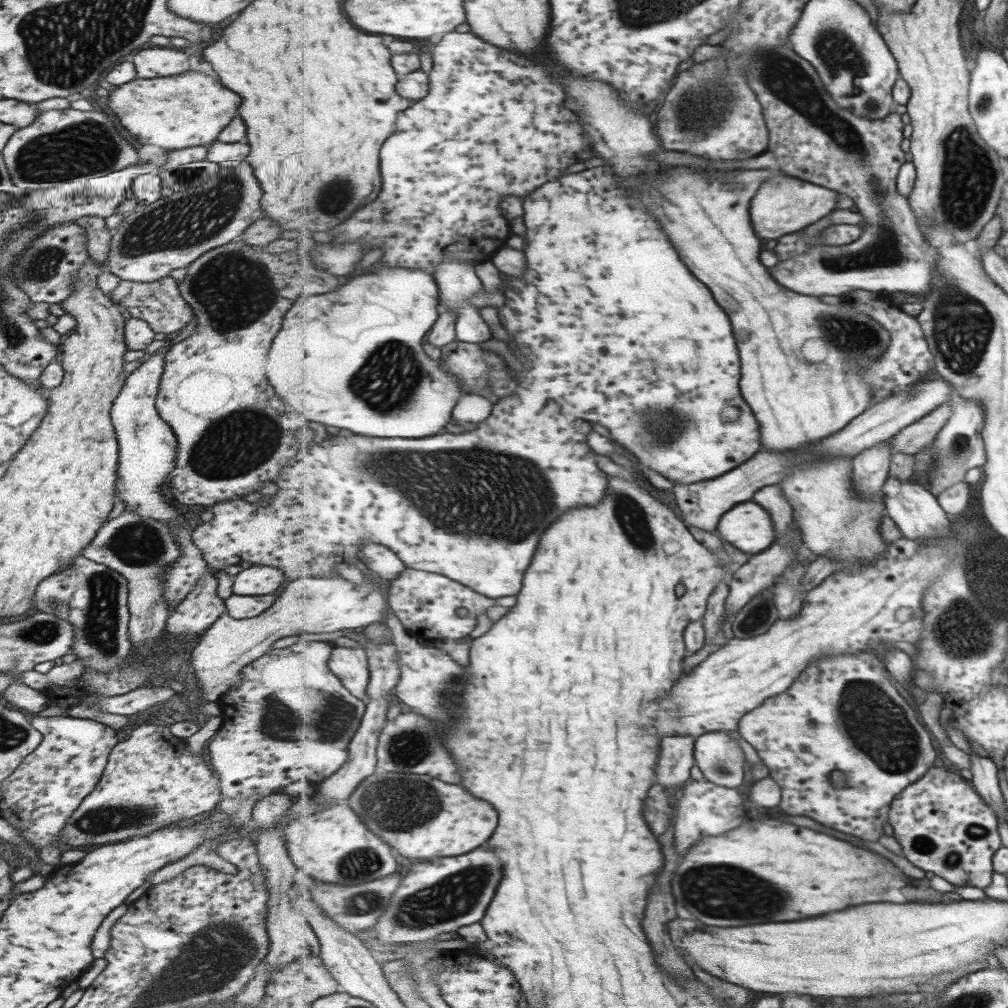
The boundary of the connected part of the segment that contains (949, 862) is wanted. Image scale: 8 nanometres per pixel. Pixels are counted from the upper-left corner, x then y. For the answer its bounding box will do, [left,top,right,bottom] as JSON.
[891,768,1001,890]

